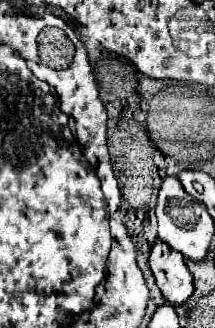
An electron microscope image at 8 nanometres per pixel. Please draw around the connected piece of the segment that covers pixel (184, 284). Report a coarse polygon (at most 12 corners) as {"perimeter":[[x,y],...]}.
{"perimeter":[[153,245],[149,267],[167,303],[193,295],[183,255]]}

